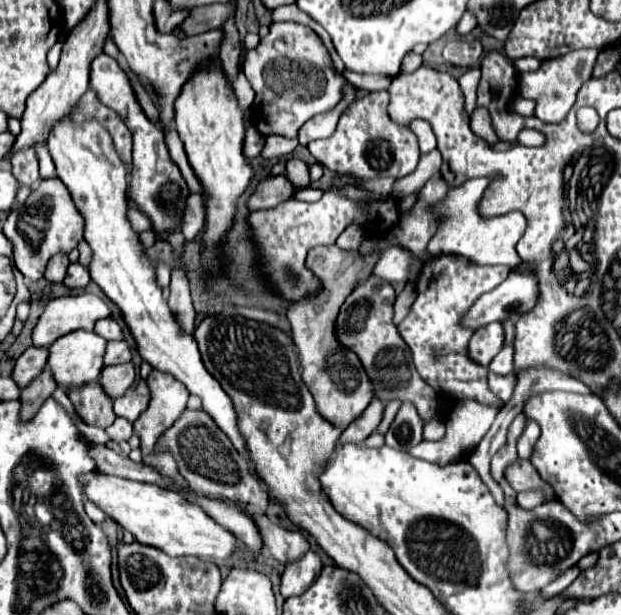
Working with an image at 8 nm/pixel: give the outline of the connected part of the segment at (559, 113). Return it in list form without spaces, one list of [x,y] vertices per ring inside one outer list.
[[[574,50],[574,52],[566,54],[564,58],[546,60],[542,64],[542,76],[546,76],[546,80],[542,80],[542,92],[534,92],[534,96],[530,96],[530,92],[526,92],[526,88],[528,88],[526,86],[526,72],[522,72],[522,76],[520,76],[520,96],[536,102],[534,116],[540,118],[542,122],[564,120],[564,116],[568,114],[568,110],[572,108],[572,104],[576,100],[576,92],[580,90],[580,86],[586,80],[592,78],[596,56],[598,56],[598,50]]]

